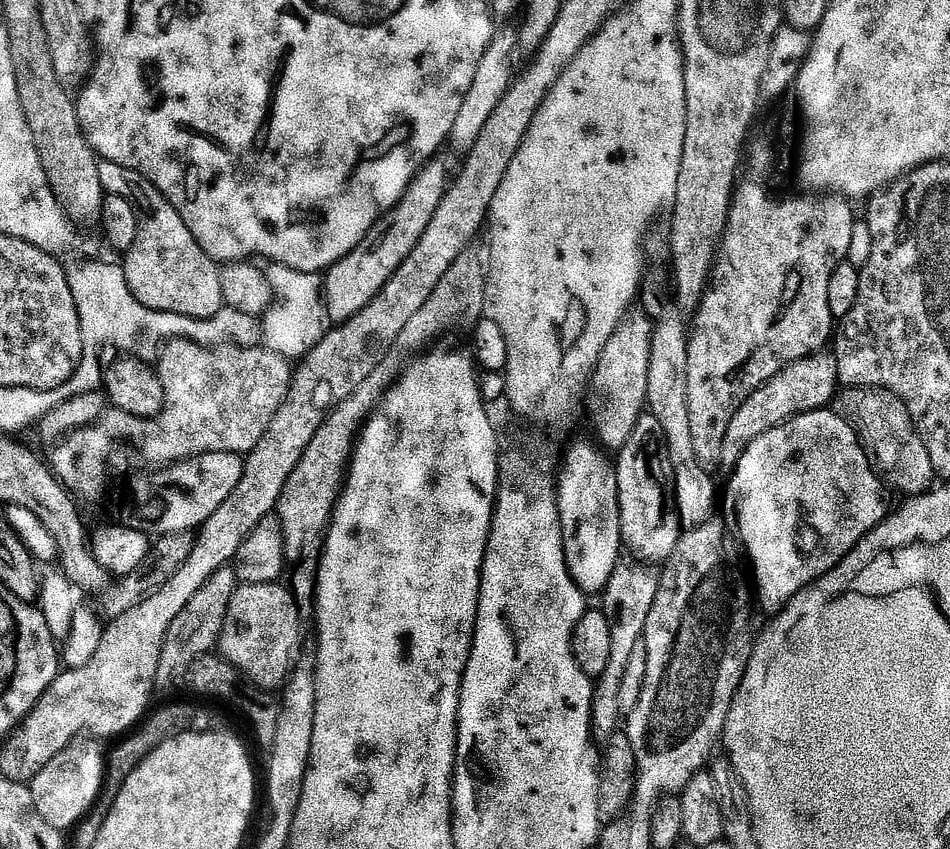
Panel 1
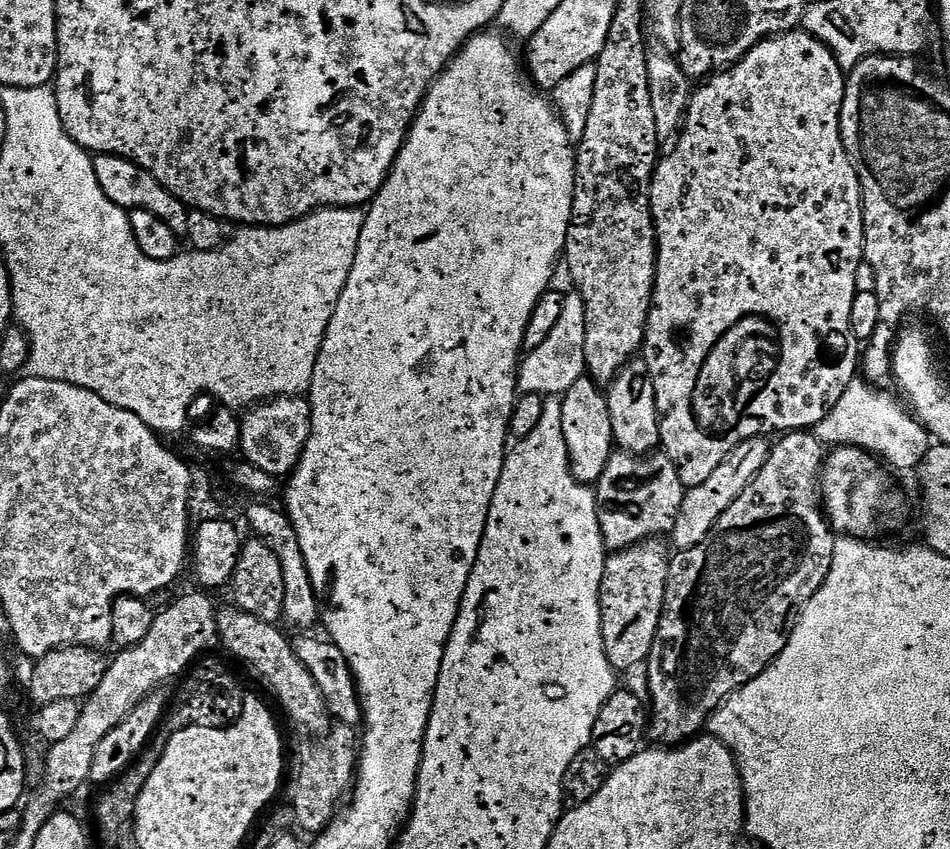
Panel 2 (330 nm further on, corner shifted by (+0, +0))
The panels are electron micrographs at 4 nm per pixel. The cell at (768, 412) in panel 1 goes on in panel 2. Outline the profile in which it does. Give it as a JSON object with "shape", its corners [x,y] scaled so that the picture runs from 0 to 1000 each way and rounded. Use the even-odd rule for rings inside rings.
{"shape":[[[797,516],[781,521],[758,547],[757,551],[747,558],[747,563],[737,569],[735,574],[723,576],[705,628],[706,642],[711,647],[720,649],[729,645],[735,638],[741,637],[754,617],[754,611],[771,595],[772,589],[779,584],[788,567],[805,547],[809,531],[811,523],[807,517]]]}

